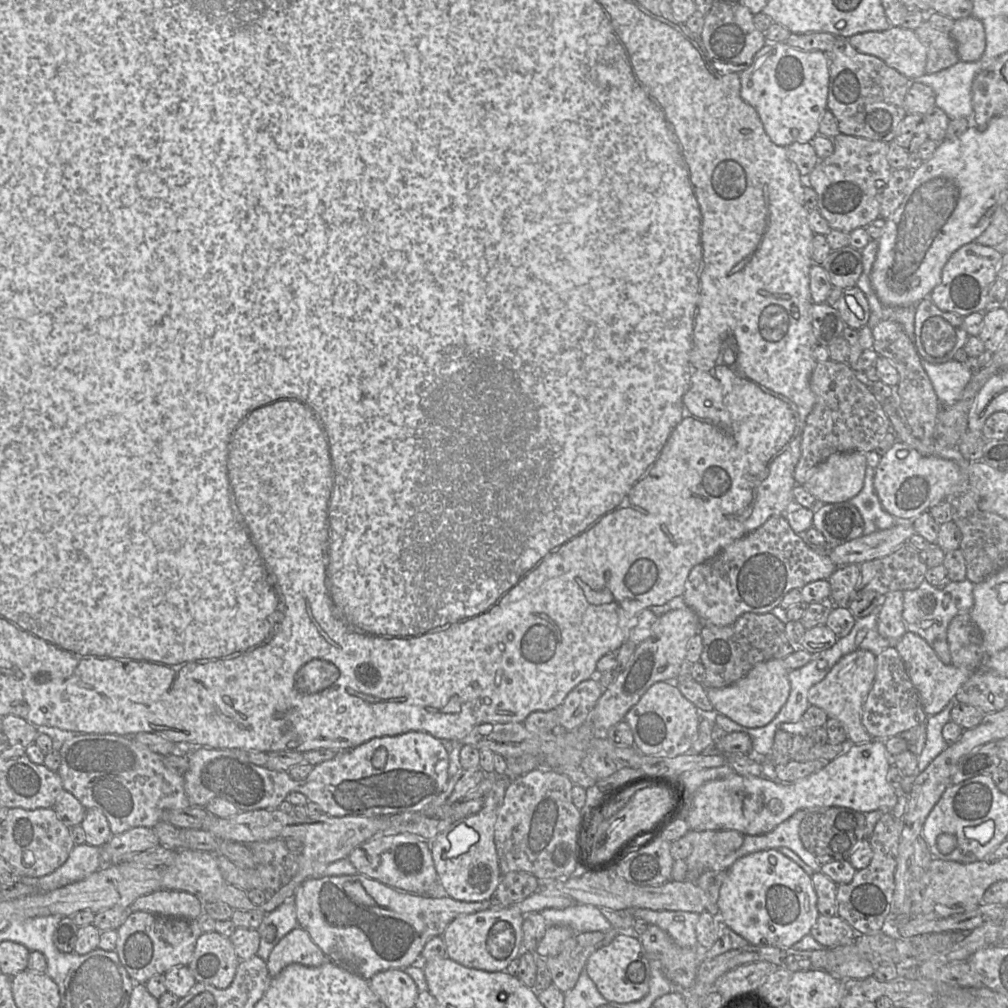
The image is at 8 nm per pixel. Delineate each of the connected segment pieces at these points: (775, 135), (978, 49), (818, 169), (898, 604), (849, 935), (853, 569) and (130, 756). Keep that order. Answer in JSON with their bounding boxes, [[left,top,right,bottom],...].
[[739,42,829,147],[950,15,986,62],[806,133,892,233],[877,590,907,646],[809,915,858,948],[827,564,860,607],[57,734,190,835]]

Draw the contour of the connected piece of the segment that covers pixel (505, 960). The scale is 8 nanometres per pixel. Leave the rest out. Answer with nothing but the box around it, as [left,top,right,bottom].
[442,906,525,972]

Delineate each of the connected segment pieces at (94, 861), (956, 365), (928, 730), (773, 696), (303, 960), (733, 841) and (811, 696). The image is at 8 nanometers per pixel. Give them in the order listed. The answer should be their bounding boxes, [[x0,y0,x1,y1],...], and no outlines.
[[20,843,101,892],[921,358,973,406],[908,696,957,772],[706,659,790,728],[266,927,326,979],[683,830,744,882],[808,650,876,744]]

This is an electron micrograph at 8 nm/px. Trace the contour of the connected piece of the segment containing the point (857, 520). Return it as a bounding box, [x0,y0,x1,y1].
[812,501,864,547]

